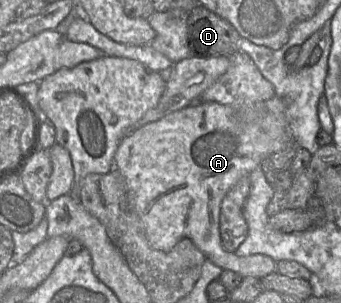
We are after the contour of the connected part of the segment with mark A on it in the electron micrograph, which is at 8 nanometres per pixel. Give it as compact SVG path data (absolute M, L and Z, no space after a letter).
M277 96L247 105L239 111L215 101L195 102L156 121L146 123L122 138L114 156L114 169L118 170L126 181L131 204L144 226L152 248L169 251L179 240L189 238L205 254L206 259L223 270L235 271L242 277L256 278L276 271L277 262L270 256L237 256L226 251L221 243L219 216L224 196L237 181L250 175L267 157L283 150L293 141L285 112L286 103Z

